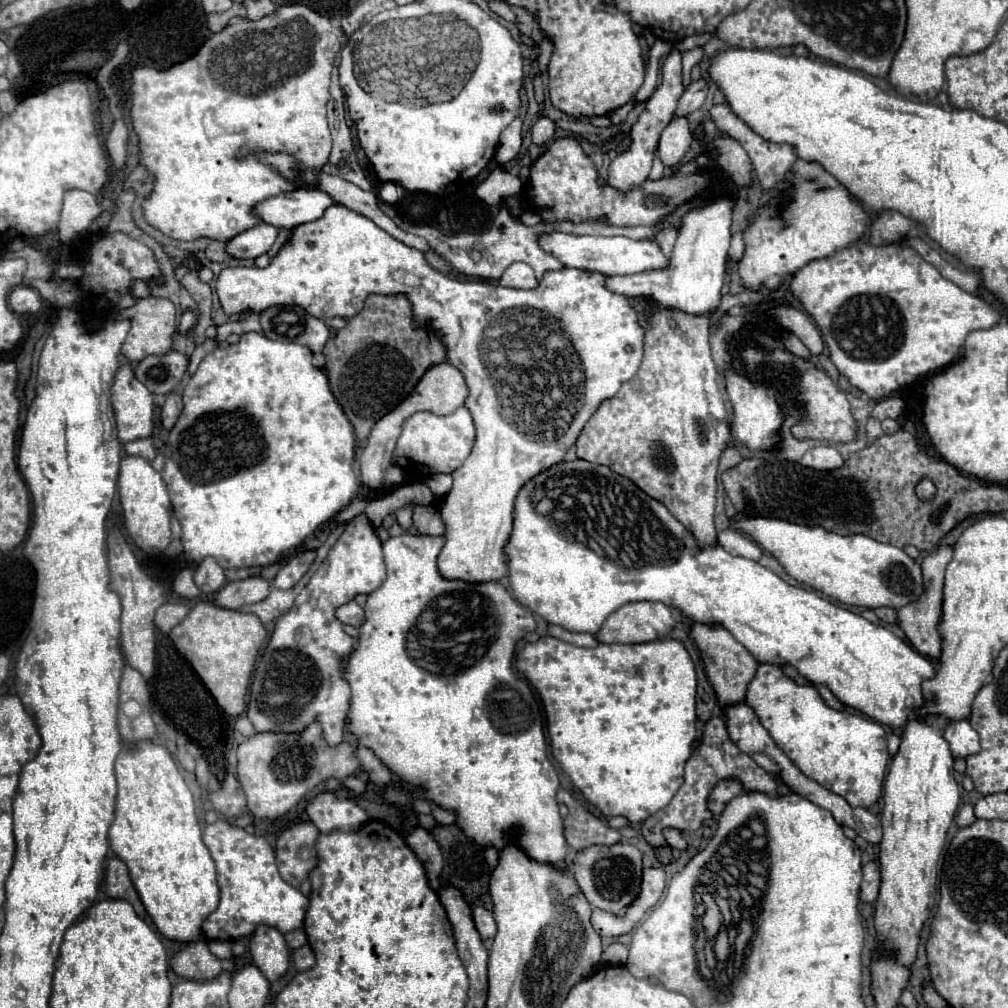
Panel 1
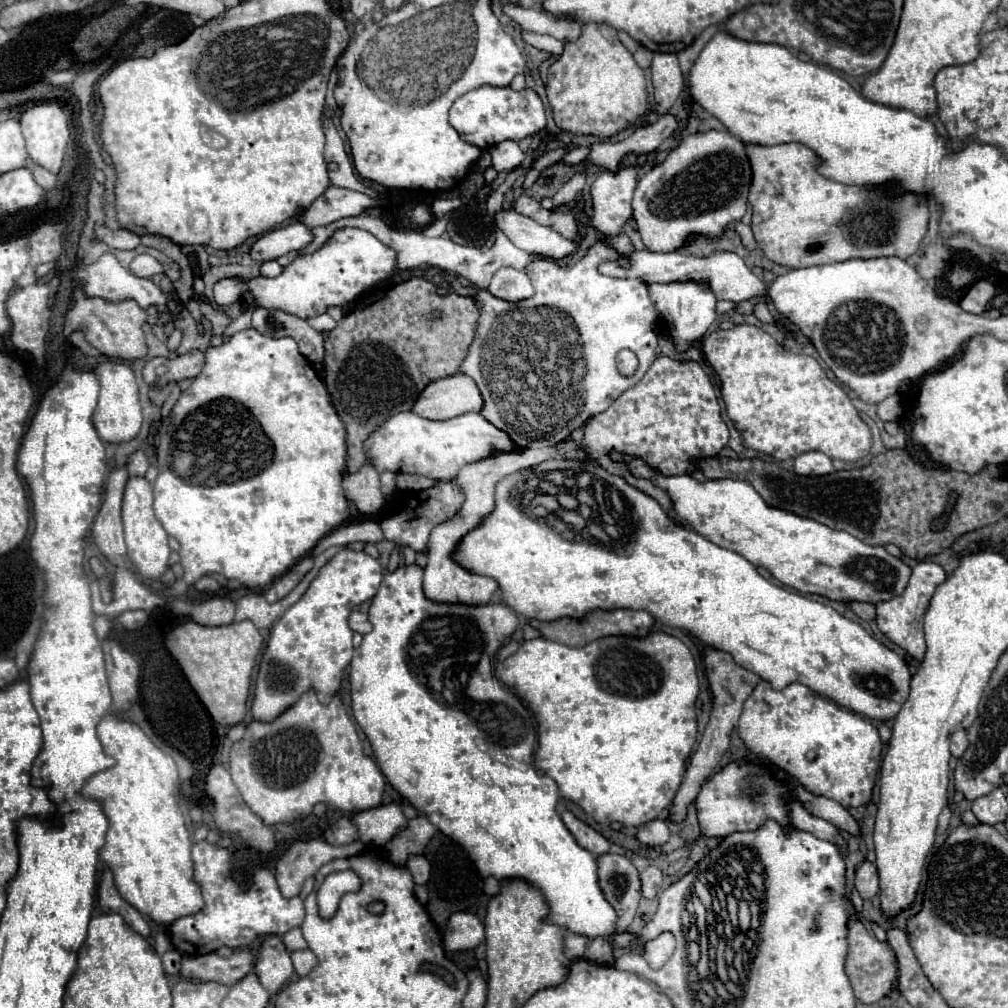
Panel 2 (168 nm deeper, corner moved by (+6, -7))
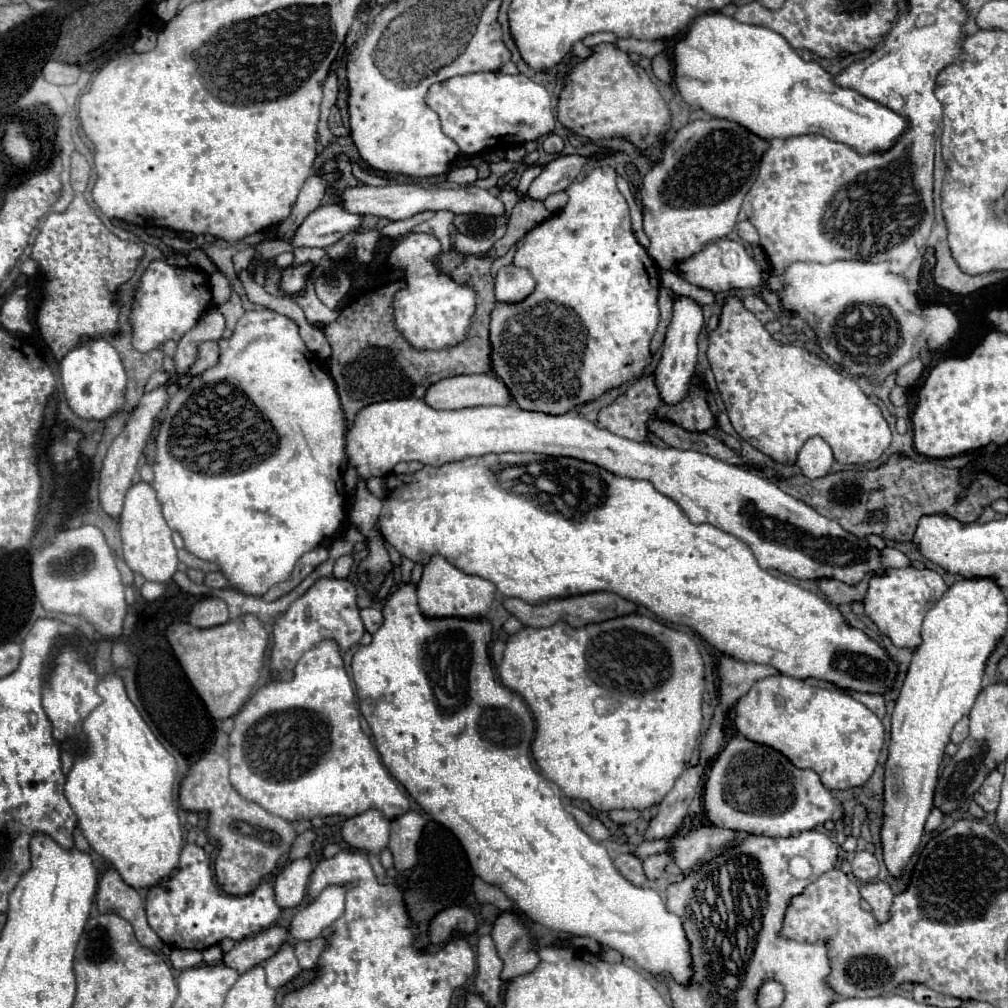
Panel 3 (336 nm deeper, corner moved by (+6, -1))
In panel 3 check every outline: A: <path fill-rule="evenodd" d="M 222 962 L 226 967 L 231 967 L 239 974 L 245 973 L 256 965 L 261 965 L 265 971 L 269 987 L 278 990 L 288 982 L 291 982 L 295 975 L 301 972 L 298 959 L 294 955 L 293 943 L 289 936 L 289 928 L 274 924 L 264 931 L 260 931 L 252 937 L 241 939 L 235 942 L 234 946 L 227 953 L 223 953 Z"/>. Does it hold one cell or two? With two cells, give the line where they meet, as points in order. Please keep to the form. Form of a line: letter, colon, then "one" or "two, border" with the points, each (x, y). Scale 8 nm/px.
A: two, border (290, 941), (287, 941), (260, 964)

